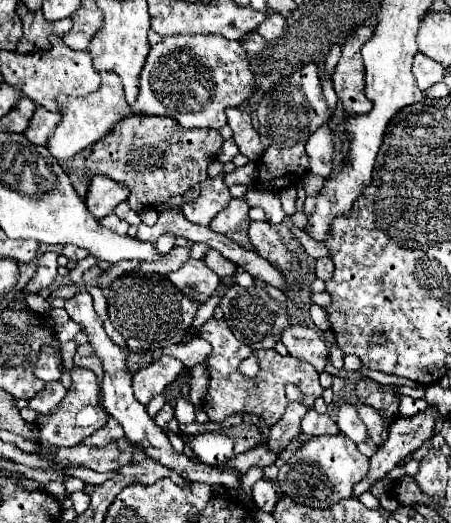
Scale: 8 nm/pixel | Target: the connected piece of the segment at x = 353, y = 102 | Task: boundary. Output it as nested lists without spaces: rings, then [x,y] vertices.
[[[360,27],[342,45],[342,57],[332,75],[332,85],[348,113],[368,113],[372,109],[370,99],[364,93],[364,65],[360,49],[374,35],[372,27]]]

